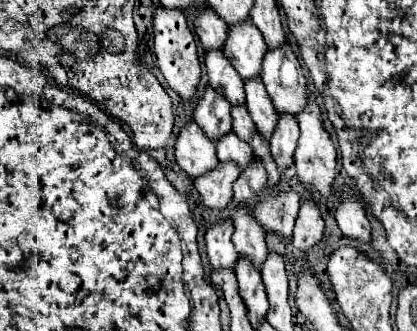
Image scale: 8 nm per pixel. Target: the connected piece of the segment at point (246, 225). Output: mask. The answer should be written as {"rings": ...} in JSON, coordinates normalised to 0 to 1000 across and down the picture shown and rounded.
{"rings":[[[571,622],[556,634],[561,665],[561,713],[556,737],[566,743],[576,773],[590,773],[614,816],[628,816],[628,798],[643,773],[643,749],[633,731],[633,695],[619,683],[609,647],[595,622]]]}

